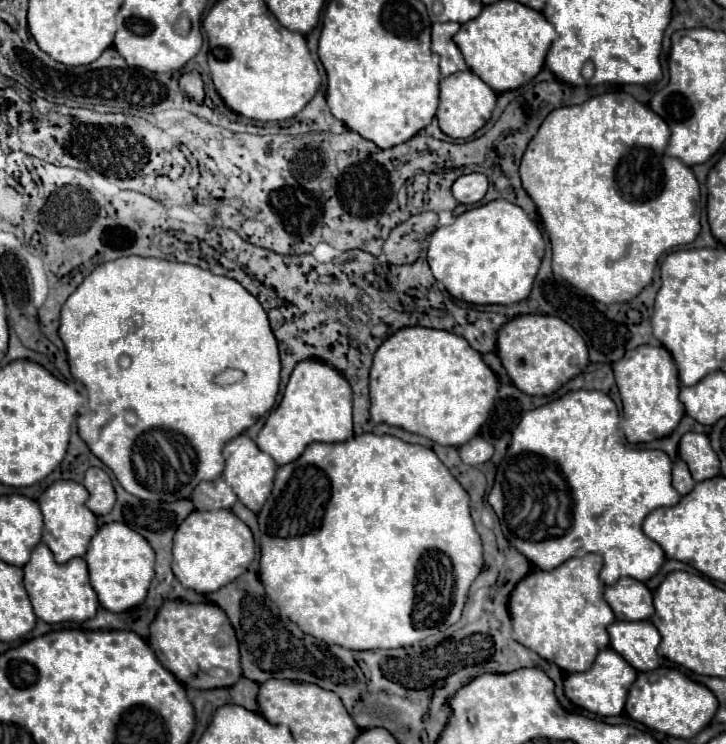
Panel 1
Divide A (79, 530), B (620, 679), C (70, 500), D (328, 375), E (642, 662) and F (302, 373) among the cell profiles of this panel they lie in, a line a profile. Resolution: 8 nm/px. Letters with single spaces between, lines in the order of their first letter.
A C
B
D F
E

